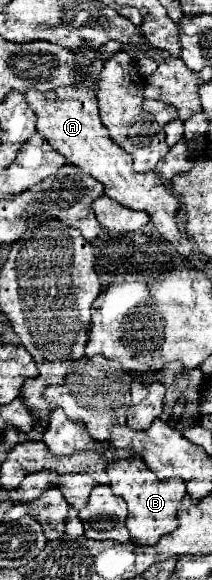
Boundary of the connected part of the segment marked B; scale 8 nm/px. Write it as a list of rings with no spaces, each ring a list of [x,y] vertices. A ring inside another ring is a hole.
[[[128,458],[128,460],[114,460],[108,464],[110,488],[114,494],[122,496],[128,504],[128,518],[126,528],[130,530],[130,542],[136,544],[154,544],[160,536],[172,532],[176,528],[176,510],[180,508],[180,500],[186,492],[186,486],[180,478],[158,480],[156,474],[148,470],[142,458]]]

